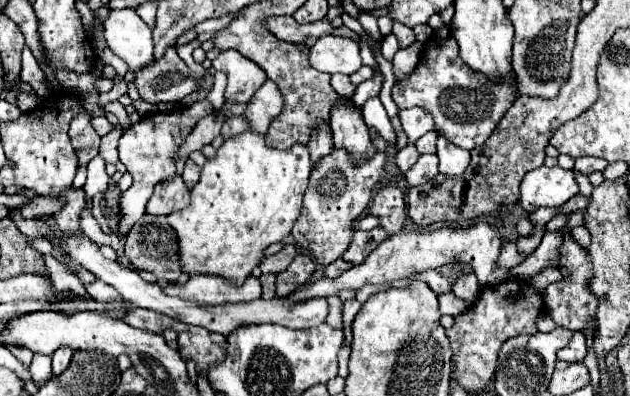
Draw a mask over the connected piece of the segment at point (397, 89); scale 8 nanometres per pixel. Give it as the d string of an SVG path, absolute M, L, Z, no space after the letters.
M433 37L425 43L421 53L421 61L407 81L395 83L393 101L399 109L407 107L423 107L435 119L435 129L439 135L447 137L451 143L463 149L475 149L483 145L489 135L499 125L501 117L519 97L517 81L513 83L489 83L489 79L481 79L477 71L469 71L459 57L459 45L451 37Z

